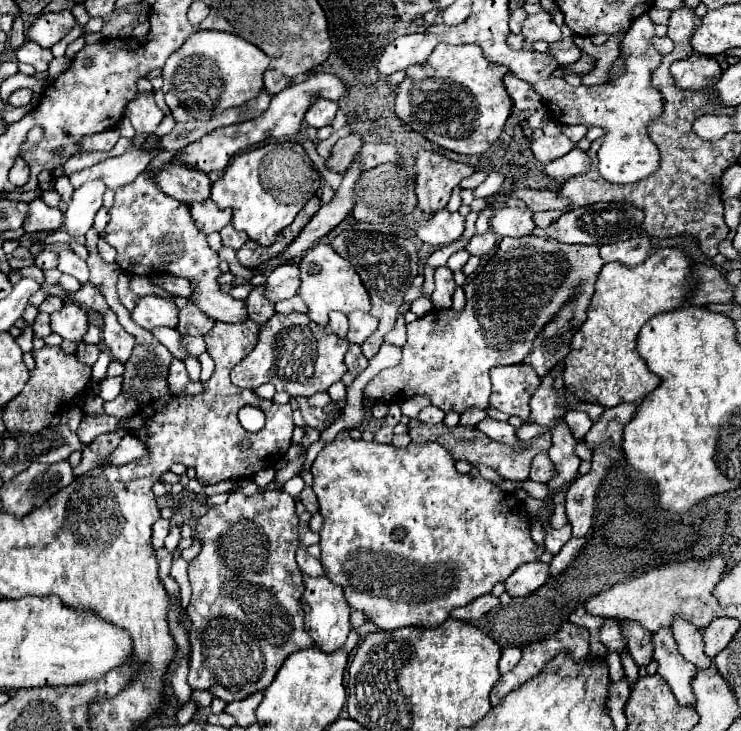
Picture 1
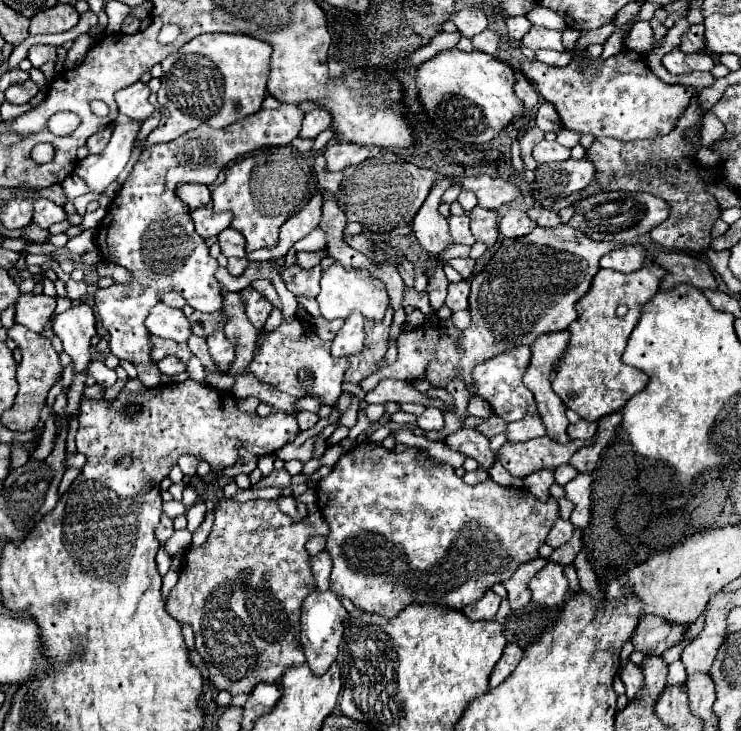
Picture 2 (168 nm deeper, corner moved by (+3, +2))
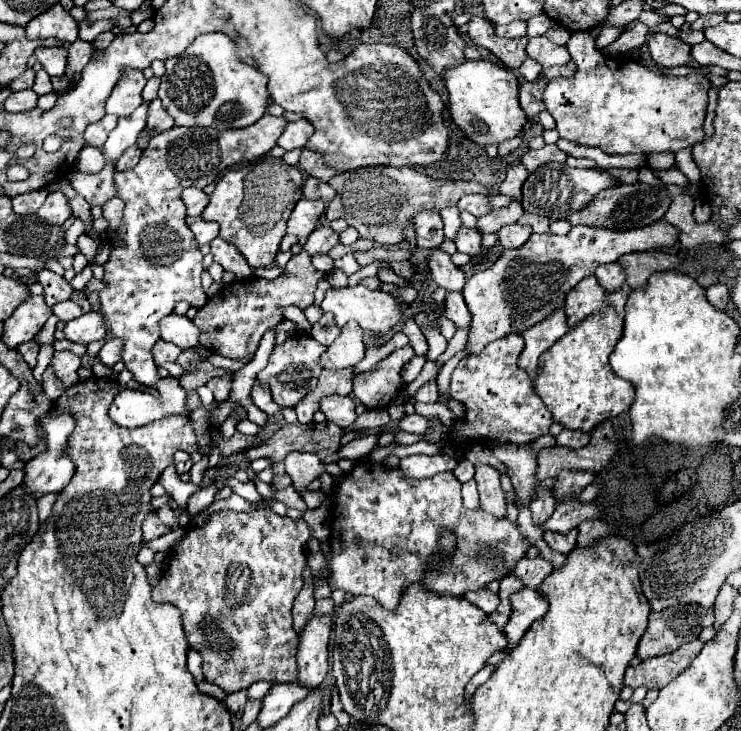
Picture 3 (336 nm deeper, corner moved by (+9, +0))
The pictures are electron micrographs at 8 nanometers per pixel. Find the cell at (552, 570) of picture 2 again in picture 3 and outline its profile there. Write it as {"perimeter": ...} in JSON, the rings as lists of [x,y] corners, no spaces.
{"perimeter":[[[522,588],[522,592],[516,592],[510,596],[512,616],[508,624],[504,626],[504,636],[506,636],[506,650],[512,650],[518,646],[520,638],[526,634],[530,624],[538,618],[542,618],[548,610],[546,600],[542,594],[534,588]]]}

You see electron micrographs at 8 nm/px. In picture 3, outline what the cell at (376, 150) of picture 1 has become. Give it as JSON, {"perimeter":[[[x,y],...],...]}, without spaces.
{"perimeter":[[[308,148],[302,150],[298,164],[300,164],[300,168],[302,168],[308,176],[314,176],[314,178],[318,178],[318,180],[322,180],[322,182],[328,182],[328,180],[336,174],[332,168],[326,168],[322,156],[318,156],[316,152],[310,152]]]}

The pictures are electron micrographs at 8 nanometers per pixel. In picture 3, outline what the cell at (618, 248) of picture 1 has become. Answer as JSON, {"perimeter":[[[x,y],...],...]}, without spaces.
{"perimeter":[[[614,262],[614,264],[602,264],[596,270],[596,278],[604,290],[614,292],[614,290],[620,290],[624,286],[626,276],[622,276],[622,266],[618,262]]]}

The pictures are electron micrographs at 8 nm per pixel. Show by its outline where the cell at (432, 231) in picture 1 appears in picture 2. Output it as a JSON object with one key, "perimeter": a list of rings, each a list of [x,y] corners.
{"perimeter":[[[462,214],[462,216],[448,216],[448,224],[450,224],[450,236],[452,236],[454,244],[468,244],[468,246],[472,246],[476,242],[472,238],[470,218],[466,214]]]}

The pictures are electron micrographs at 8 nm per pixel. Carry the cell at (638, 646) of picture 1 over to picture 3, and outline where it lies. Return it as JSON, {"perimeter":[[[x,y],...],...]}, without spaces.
{"perimeter":[[[678,604],[672,608],[664,608],[660,612],[650,612],[646,634],[642,636],[640,646],[638,646],[638,656],[644,660],[644,658],[662,656],[666,652],[672,652],[680,648],[682,644],[698,638],[700,632],[708,626],[714,626],[714,608],[706,608],[700,604]]]}

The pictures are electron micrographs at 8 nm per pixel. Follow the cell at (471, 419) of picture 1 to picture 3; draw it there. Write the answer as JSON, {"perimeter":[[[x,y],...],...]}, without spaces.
{"perimeter":[[[476,466],[476,476],[474,476],[480,492],[480,508],[496,518],[506,518],[506,494],[500,486],[500,476],[492,466]]]}

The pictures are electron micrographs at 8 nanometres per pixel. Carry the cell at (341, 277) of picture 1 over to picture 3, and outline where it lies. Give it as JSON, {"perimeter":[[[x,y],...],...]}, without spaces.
{"perimeter":[[[346,286],[346,288],[332,288],[326,292],[324,302],[320,304],[324,312],[332,312],[336,318],[336,324],[342,328],[346,322],[356,320],[360,324],[360,328],[376,338],[388,334],[398,322],[404,320],[402,314],[402,306],[398,304],[398,300],[388,294],[388,292],[376,292],[376,290],[368,290],[366,286]]]}

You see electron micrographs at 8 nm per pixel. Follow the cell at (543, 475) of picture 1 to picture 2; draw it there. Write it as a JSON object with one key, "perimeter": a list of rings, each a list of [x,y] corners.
{"perimeter":[[[538,470],[538,472],[528,474],[522,482],[524,482],[524,488],[530,494],[534,494],[540,500],[544,500],[544,498],[550,496],[548,488],[554,484],[554,472],[552,470]]]}

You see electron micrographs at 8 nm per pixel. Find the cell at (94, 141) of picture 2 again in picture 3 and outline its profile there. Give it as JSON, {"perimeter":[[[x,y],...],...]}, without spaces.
{"perimeter":[[[96,146],[82,148],[82,152],[78,156],[78,162],[76,162],[76,168],[84,174],[100,172],[104,168],[104,156],[102,156],[100,148],[96,148]]]}

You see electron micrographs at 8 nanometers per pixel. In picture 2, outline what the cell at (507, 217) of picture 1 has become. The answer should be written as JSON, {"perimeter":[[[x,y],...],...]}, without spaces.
{"perimeter":[[[510,208],[506,214],[500,216],[498,228],[500,228],[502,236],[506,236],[506,238],[518,238],[518,236],[526,236],[528,232],[532,232],[536,228],[536,222],[530,220],[524,210]]]}

